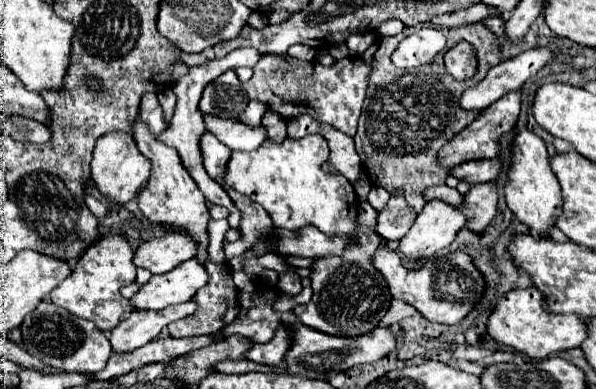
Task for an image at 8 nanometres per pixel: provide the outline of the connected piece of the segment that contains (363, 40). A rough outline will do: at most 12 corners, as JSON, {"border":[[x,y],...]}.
{"border":[[356,33],[346,39],[352,57],[360,57],[372,43],[374,33]]}

